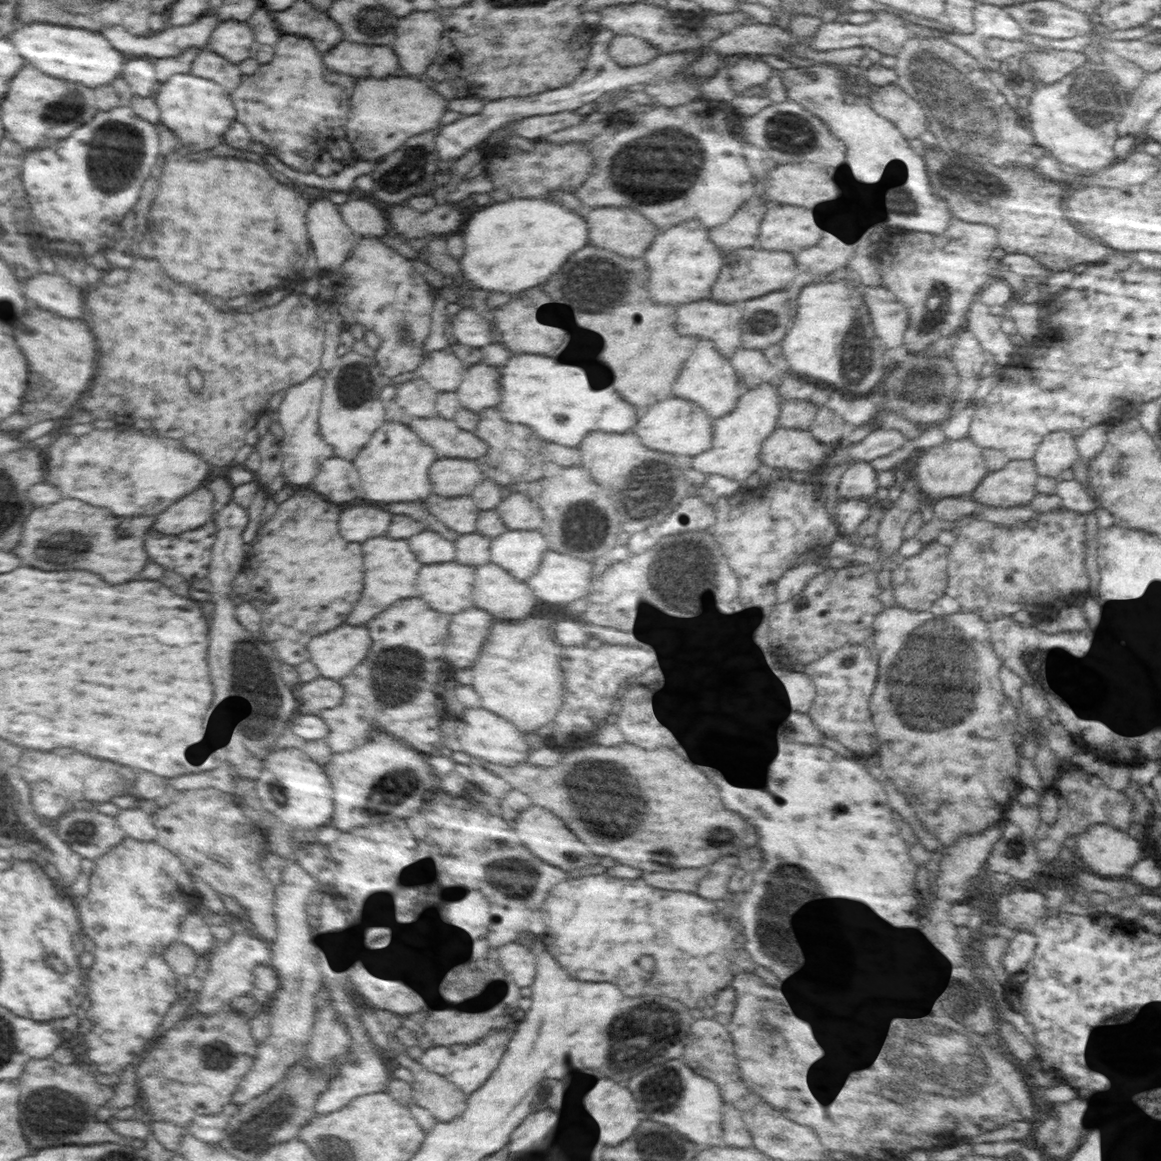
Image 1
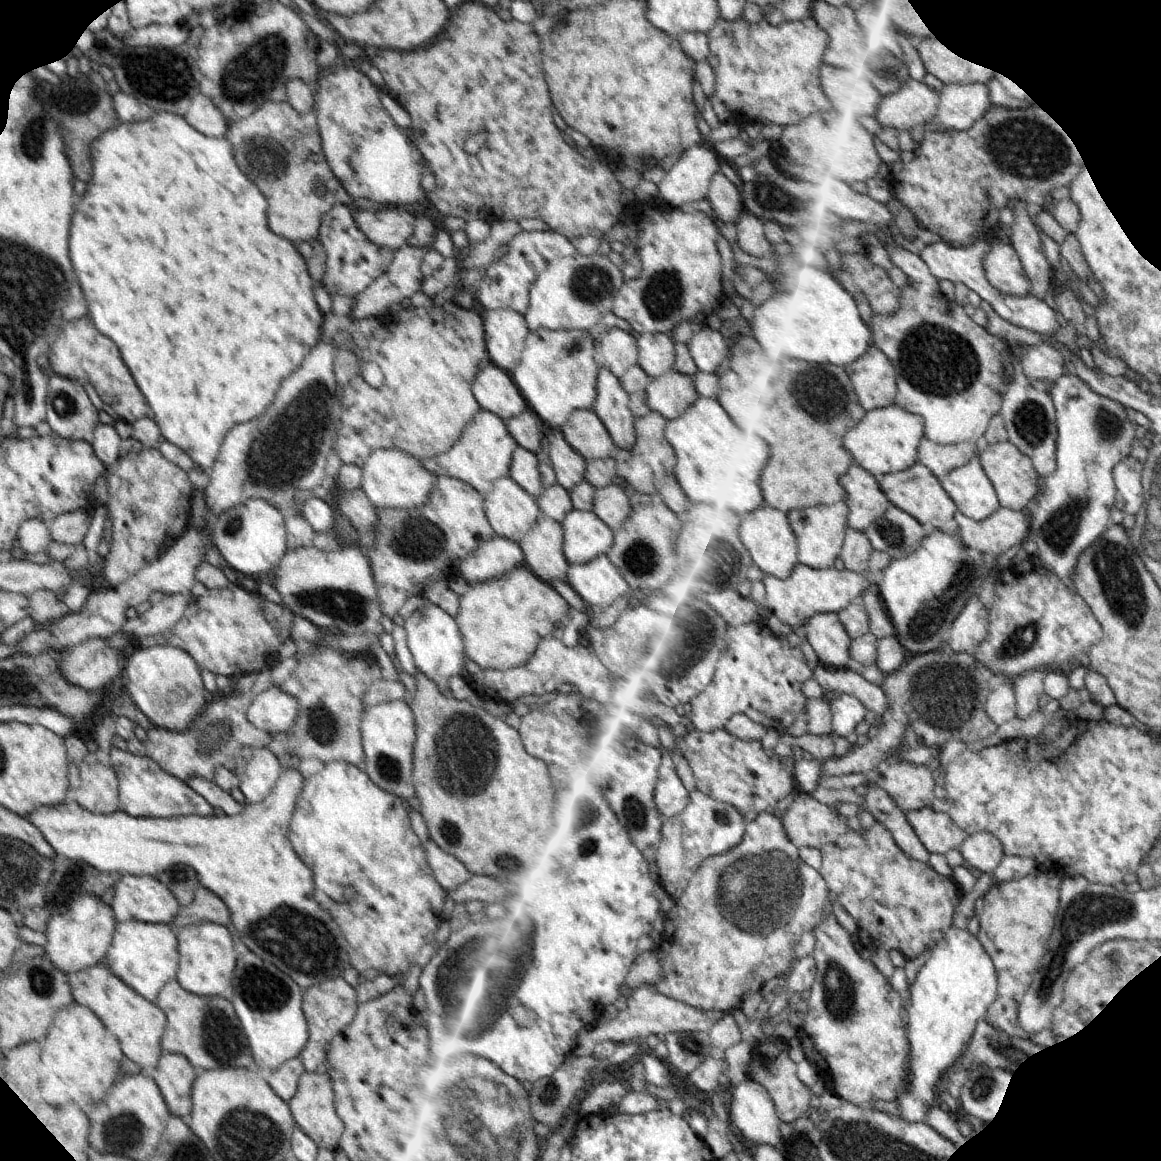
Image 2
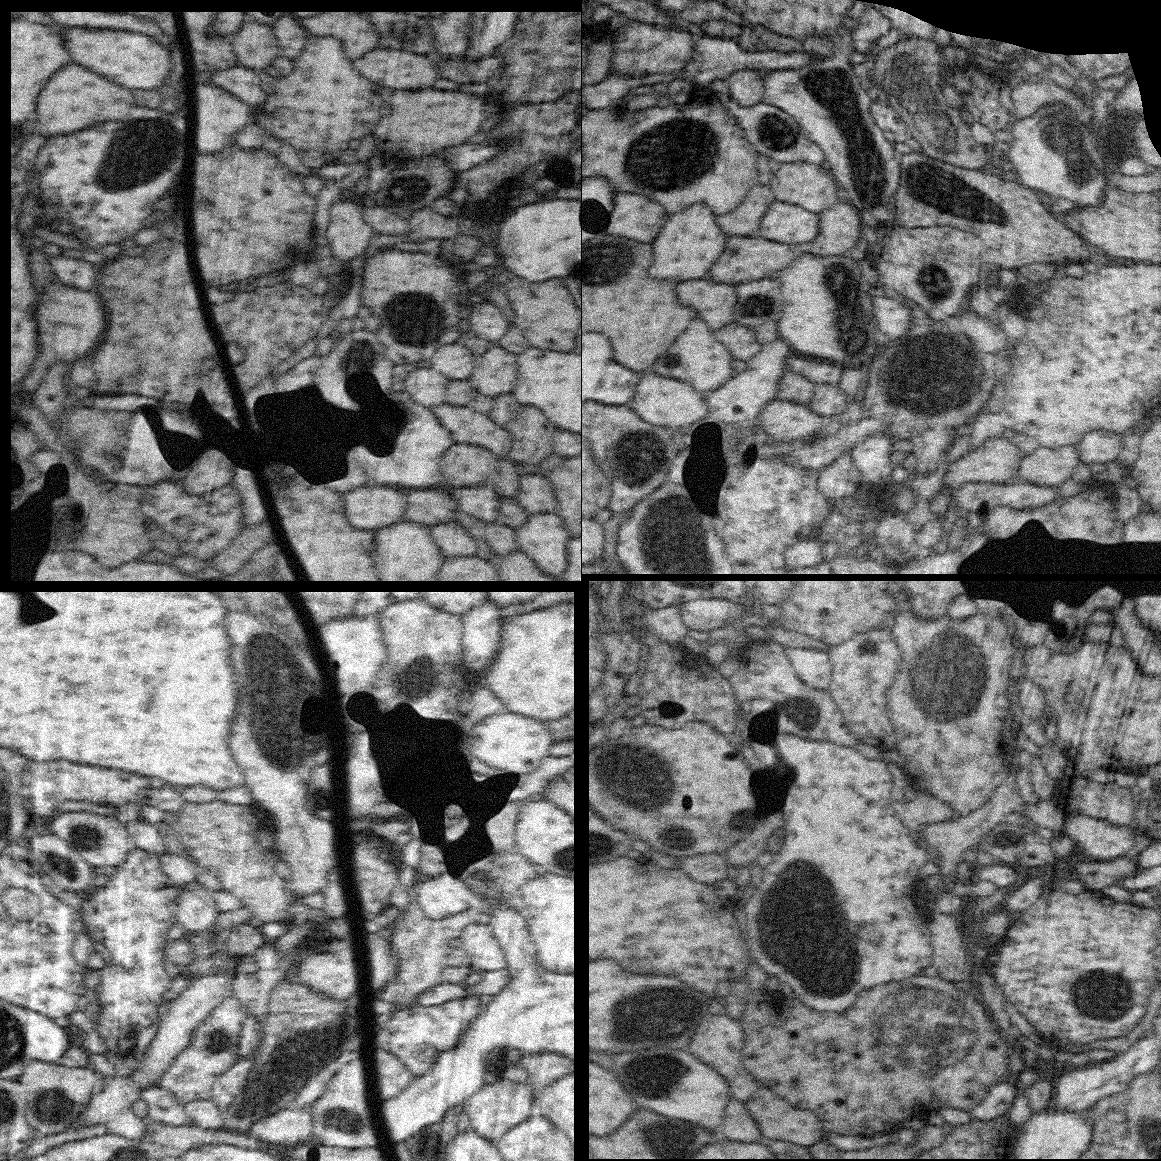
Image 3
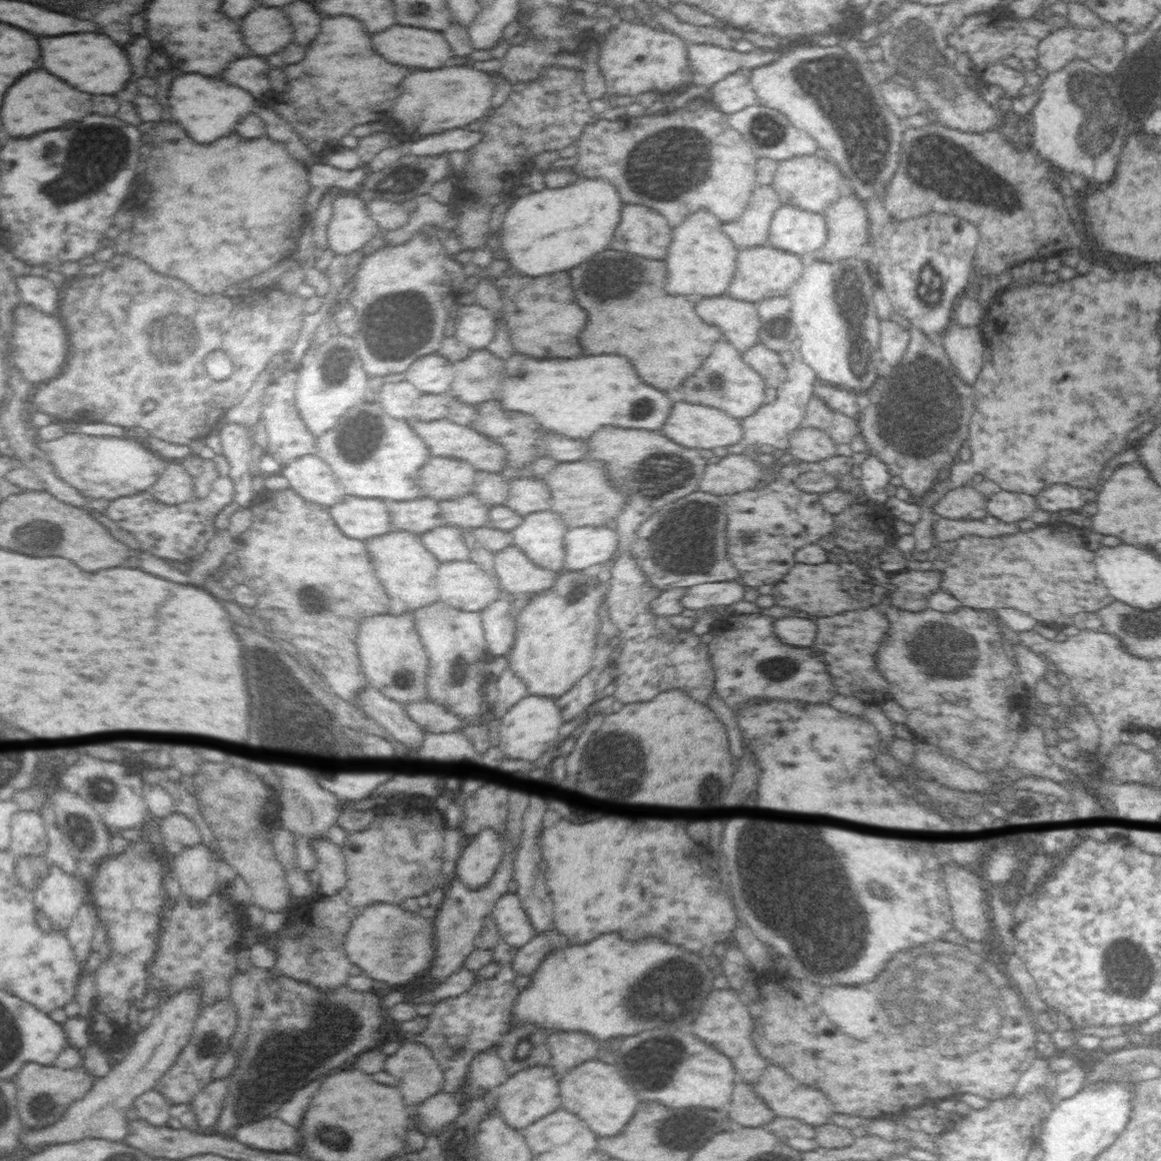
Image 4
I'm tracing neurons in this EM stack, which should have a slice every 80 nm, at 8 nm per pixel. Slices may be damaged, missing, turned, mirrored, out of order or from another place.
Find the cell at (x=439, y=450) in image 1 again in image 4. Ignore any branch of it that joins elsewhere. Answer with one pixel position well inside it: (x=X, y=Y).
(x=443, y=440)

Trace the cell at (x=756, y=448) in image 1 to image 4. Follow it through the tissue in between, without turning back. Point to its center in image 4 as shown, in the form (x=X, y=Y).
(x=773, y=425)

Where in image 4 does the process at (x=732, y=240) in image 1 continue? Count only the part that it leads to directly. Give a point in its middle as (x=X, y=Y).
(x=752, y=230)

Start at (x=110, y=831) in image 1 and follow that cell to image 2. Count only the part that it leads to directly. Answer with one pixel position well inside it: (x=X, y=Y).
(x=70, y=413)

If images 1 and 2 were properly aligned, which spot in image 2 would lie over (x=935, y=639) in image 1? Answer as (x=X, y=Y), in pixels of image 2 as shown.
(x=786, y=871)

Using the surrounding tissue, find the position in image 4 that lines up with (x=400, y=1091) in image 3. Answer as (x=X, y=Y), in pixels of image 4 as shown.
(x=431, y=1090)

